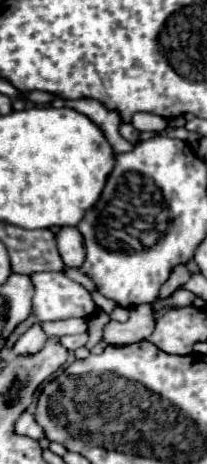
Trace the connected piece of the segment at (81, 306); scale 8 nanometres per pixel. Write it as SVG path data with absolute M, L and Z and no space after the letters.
M40 272L30 278L34 284L32 304L38 320L92 318L96 314L90 292L64 272Z

